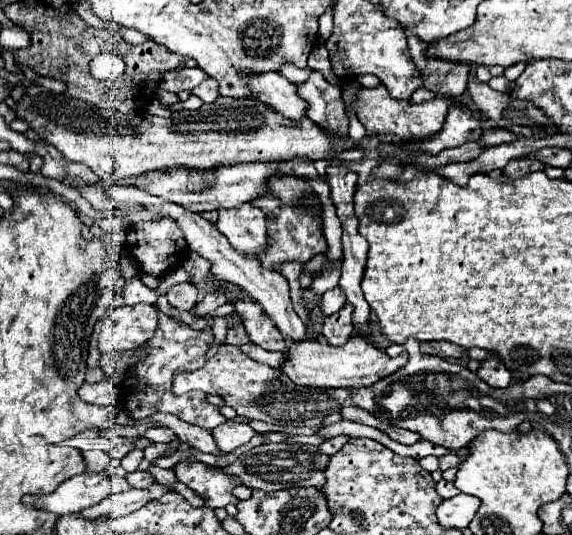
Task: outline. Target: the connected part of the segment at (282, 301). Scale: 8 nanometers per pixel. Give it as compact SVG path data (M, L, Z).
M110 185L106 187L106 195L116 201L116 203L138 203L142 205L144 211L150 211L150 213L156 213L156 215L162 215L162 217L170 217L170 219L176 219L180 231L184 233L184 239L188 243L188 249L190 251L196 251L198 255L202 255L204 259L208 259L212 263L212 275L216 275L216 279L220 281L228 281L228 283L234 283L238 287L242 287L246 293L250 293L262 307L264 311L268 313L268 317L274 321L274 325L278 327L278 331L290 341L290 343L302 343L306 339L306 327L304 323L300 321L300 317L294 313L292 309L292 303L290 303L290 285L288 281L282 277L282 273L276 273L276 271L268 271L260 265L258 259L254 259L252 255L244 255L244 253L238 253L224 235L220 235L220 231L216 231L216 225L202 219L200 215L188 211L186 207L180 207L176 203L168 203L168 201L162 201L160 197L154 197L154 195L148 195L146 191L140 191L140 187L132 187L132 185Z

